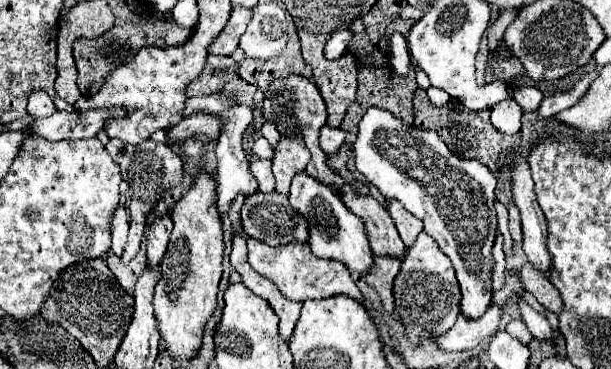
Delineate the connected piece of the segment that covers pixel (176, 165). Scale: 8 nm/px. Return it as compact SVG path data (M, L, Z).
M110 139L106 145L106 151L110 157L120 165L122 169L122 179L128 181L128 195L130 195L130 233L126 241L126 249L122 253L122 261L130 263L132 257L140 249L140 241L144 235L144 223L146 215L152 211L156 201L174 185L182 183L182 159L172 153L172 149L166 143L156 143L156 141L142 141L138 145L122 143L120 139Z

